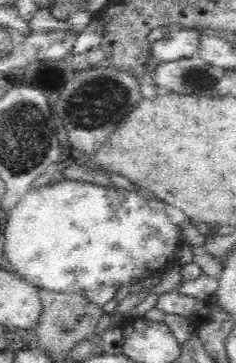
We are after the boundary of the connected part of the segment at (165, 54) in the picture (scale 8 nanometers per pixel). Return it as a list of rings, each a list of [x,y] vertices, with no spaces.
[[[172,30],[162,39],[151,43],[151,54],[158,59],[158,62],[190,58],[198,53],[200,40],[202,40],[202,32],[200,30]]]

